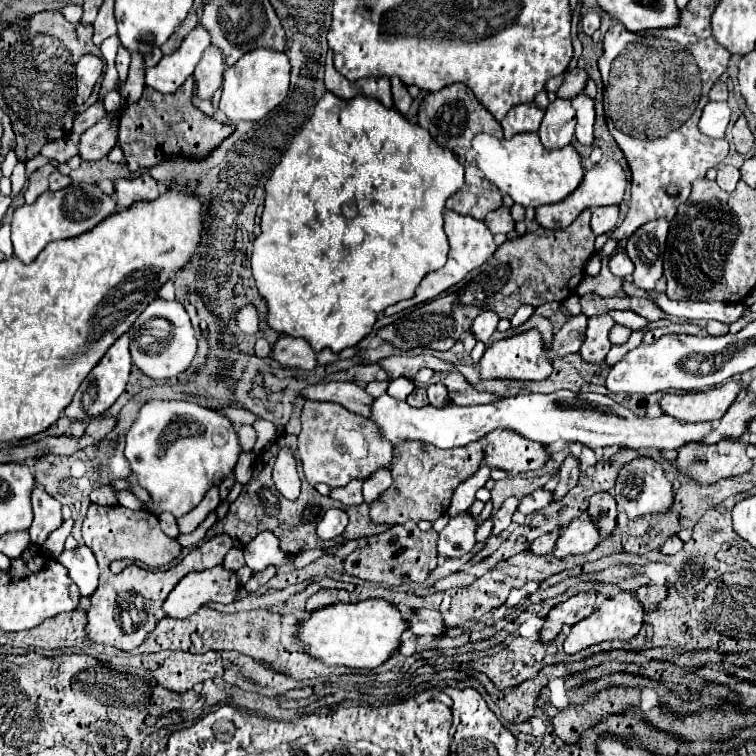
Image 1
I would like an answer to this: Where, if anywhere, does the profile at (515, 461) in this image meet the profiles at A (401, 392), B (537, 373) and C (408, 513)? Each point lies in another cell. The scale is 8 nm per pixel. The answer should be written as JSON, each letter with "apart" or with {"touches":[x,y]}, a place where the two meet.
{"A":"apart","B":"apart","C":{"touches":[483,452]}}

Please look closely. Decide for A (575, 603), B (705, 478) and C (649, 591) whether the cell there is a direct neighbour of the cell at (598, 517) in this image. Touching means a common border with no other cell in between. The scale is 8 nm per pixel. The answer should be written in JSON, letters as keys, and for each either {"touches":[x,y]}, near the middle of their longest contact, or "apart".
{"A":"apart","B":"apart","C":"apart"}

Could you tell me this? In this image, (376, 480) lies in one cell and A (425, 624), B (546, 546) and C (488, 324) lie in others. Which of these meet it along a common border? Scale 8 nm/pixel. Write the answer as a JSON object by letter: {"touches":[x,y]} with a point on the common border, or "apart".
{"A":"apart","B":"apart","C":"apart"}

